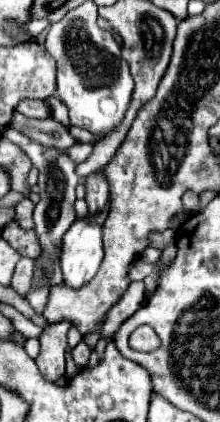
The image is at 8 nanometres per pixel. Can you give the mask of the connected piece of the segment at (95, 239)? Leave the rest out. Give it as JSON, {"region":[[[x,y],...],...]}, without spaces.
{"region":[[[92,215],[76,219],[64,235],[62,271],[64,283],[78,289],[90,281],[102,263],[102,225],[92,221]]]}

